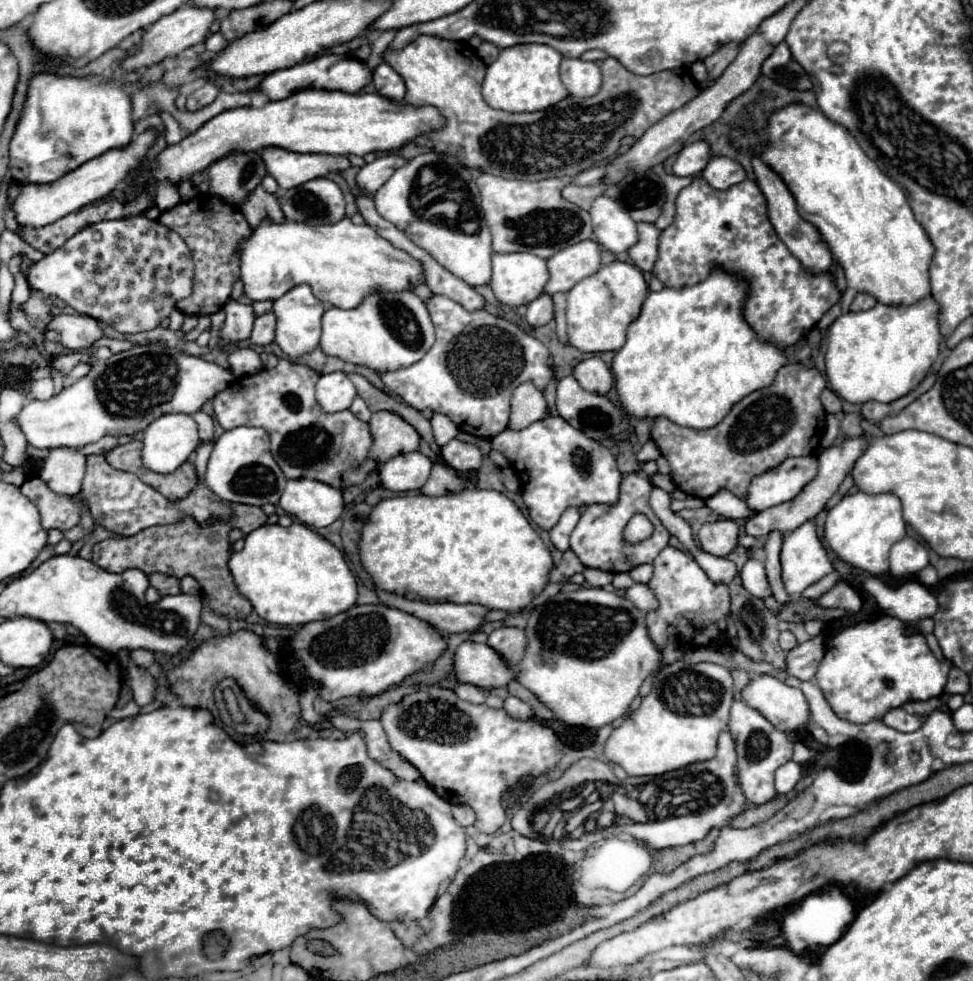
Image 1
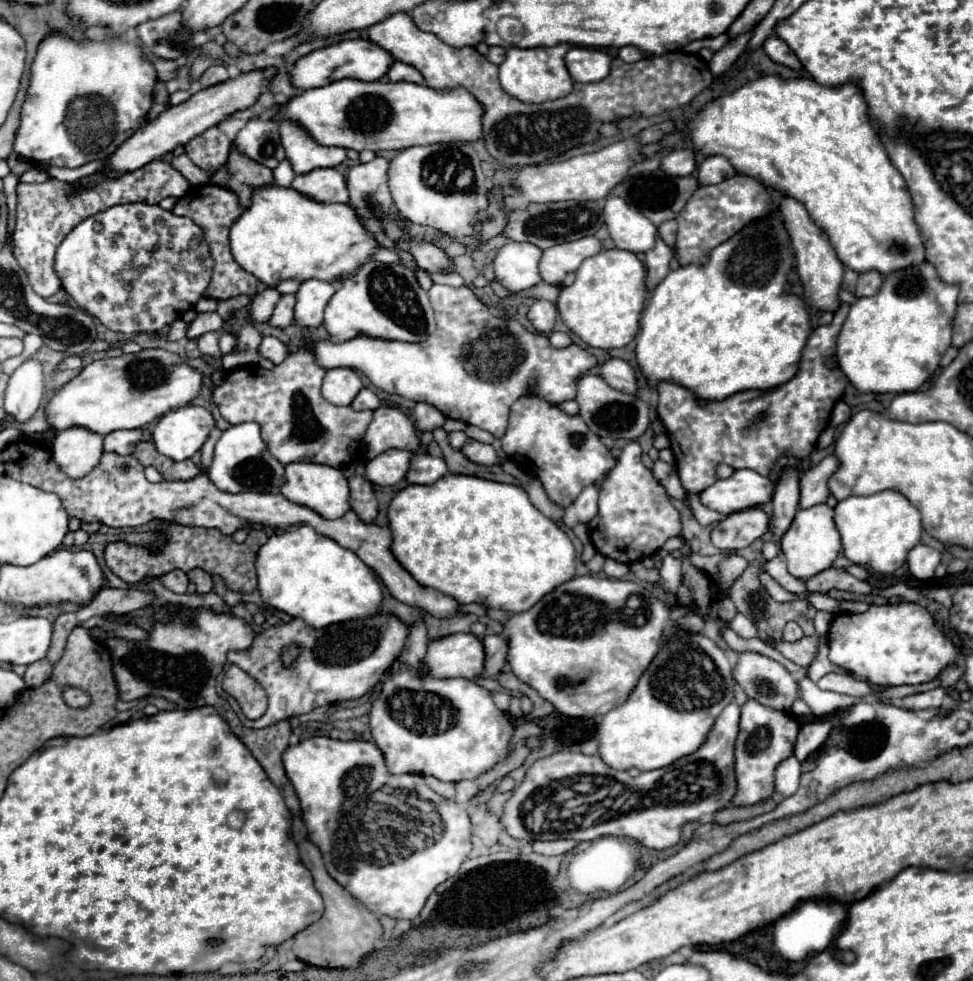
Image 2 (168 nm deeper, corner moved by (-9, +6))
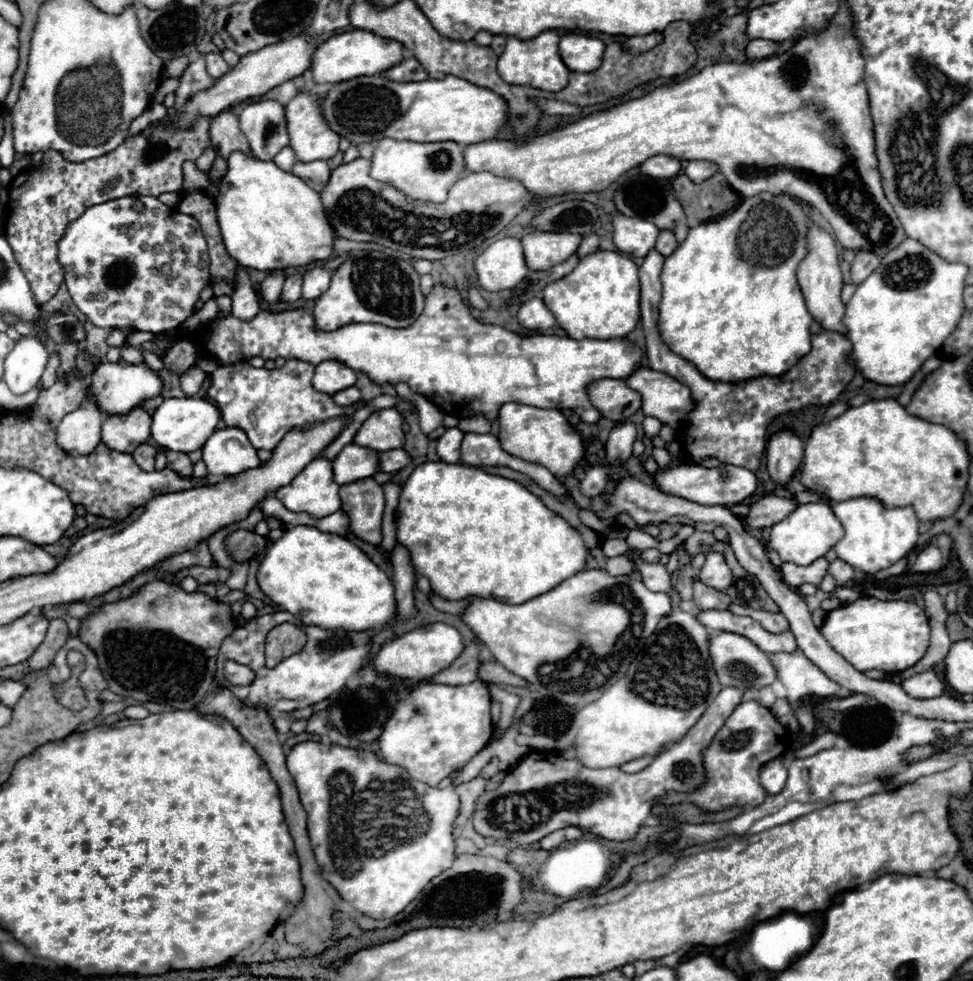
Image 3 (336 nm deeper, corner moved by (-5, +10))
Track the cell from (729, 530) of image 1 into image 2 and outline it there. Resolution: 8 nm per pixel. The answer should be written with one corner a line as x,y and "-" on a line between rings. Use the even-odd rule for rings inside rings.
756,507
736,511
714,525
712,543
720,551
738,551
760,539
766,533
768,525
768,515

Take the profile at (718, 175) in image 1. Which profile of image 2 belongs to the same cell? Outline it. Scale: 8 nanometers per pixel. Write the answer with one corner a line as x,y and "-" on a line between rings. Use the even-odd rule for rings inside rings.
722,155
706,157
698,167
698,181
700,185
716,185
728,177
734,177
736,169
730,165
730,161

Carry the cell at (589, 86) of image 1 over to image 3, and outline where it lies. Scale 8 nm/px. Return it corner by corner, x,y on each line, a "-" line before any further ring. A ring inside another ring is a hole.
566,33
560,39
560,57
570,71
588,73
600,67
606,45
588,33

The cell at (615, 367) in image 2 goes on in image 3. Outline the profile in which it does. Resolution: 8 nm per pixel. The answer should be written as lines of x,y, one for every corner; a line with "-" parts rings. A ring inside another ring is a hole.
638,367
626,383
642,395
644,415
652,415
674,429
684,423
688,413
696,407
686,385
650,367

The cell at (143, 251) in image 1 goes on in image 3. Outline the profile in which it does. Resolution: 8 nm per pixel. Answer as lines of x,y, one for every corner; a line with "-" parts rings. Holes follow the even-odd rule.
120,197
114,201
106,201
100,205
94,205
90,209
84,211
82,217
78,217
76,221
72,221
64,233
64,237
60,239
60,251
58,251
58,261
64,269
64,279
70,291
70,297
74,301
74,305
88,317
88,321
92,321
98,327
106,327
106,329
132,329
132,331
148,331
154,335
164,335
170,333
174,329
178,329
192,313
194,313
194,305
200,299
202,289
210,283
210,273
208,273
208,247
206,247
206,239
202,235
200,223
190,217
180,213
174,207
166,207
164,203
160,203
156,197

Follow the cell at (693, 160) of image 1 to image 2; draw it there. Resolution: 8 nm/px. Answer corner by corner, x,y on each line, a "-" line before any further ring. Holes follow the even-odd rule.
674,149
668,157
662,159
662,169
674,177
692,175
696,169
694,149

